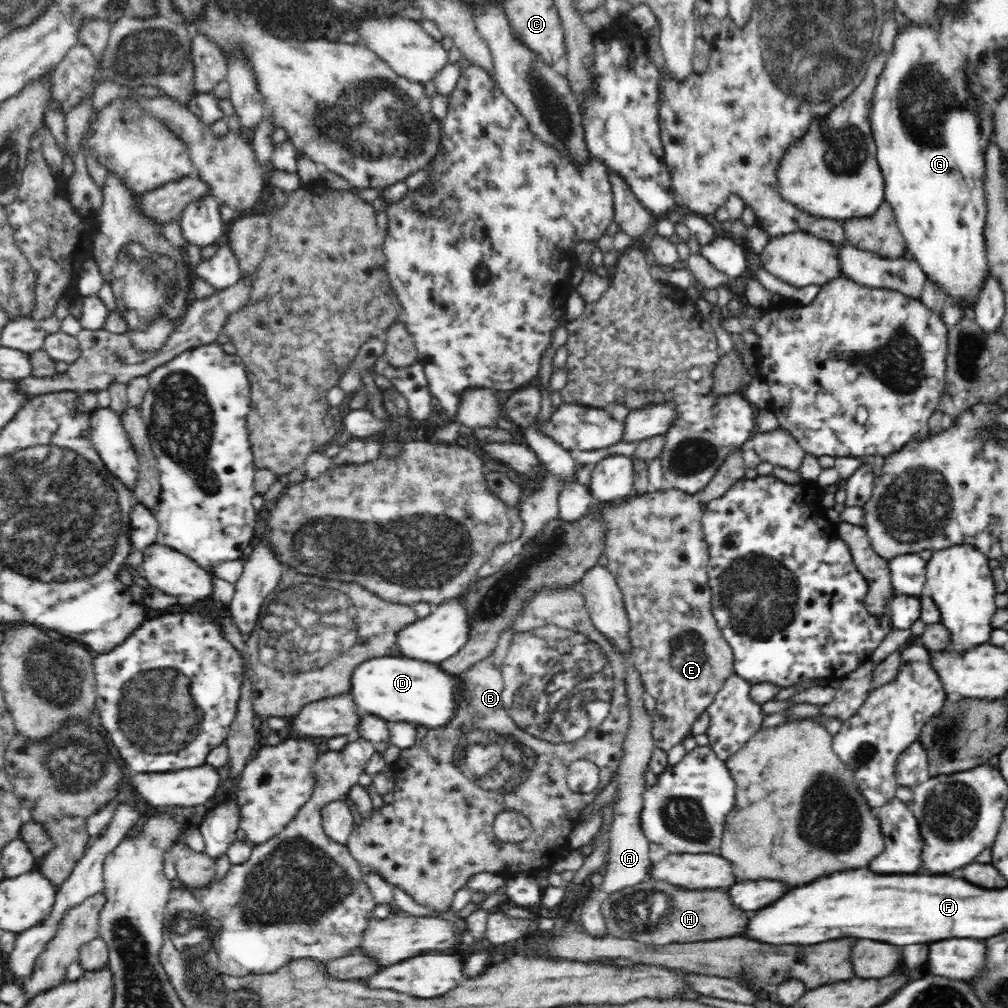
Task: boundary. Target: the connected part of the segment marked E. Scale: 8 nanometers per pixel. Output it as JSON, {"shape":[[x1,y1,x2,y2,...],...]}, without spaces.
{"shape":[[664,486,659,491,651,490,644,492,644,494,636,495,635,497,628,497,621,503,612,503,612,506,606,508,598,507,597,509,590,509,594,517,599,518,600,521,606,525,604,530,604,538,607,541,604,544,603,553,608,559,607,569,611,571,612,576,617,581,620,591,623,593,624,605,626,612,628,612,629,625,632,626,632,632,629,632,629,640,632,642,633,648,633,662,636,665,635,669,640,673,641,681,645,686,645,692,648,692,654,700,656,700,655,708,652,713,653,730,652,735,655,742,656,749,668,752,674,748,676,744,680,744,685,736,690,733,690,726,698,721,704,710,708,708,708,704,714,701,714,694,720,690,732,674,735,674,734,667,735,656,731,647,727,644,726,639,722,637,719,626,717,626,715,616,712,615,711,610,711,587,707,575,707,564,709,559,709,550,705,544,703,526,701,523,704,507,696,499,695,495,688,494,680,489,672,489]]}

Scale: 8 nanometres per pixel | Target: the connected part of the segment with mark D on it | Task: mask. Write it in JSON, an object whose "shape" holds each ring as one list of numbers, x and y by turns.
{"shape":[[384,655,360,664,351,674,349,692,366,714,388,722,408,722,429,730,446,728,459,709,464,682,458,675,440,670,436,664,412,662,412,658]]}

